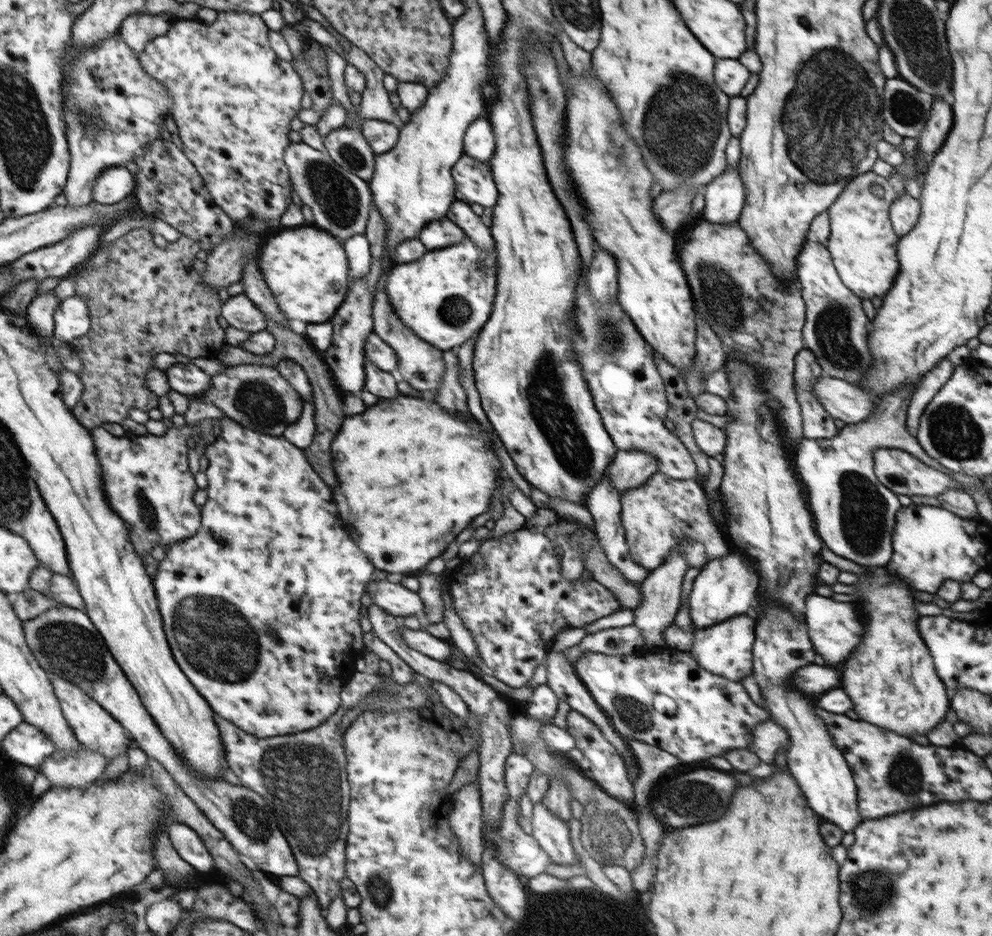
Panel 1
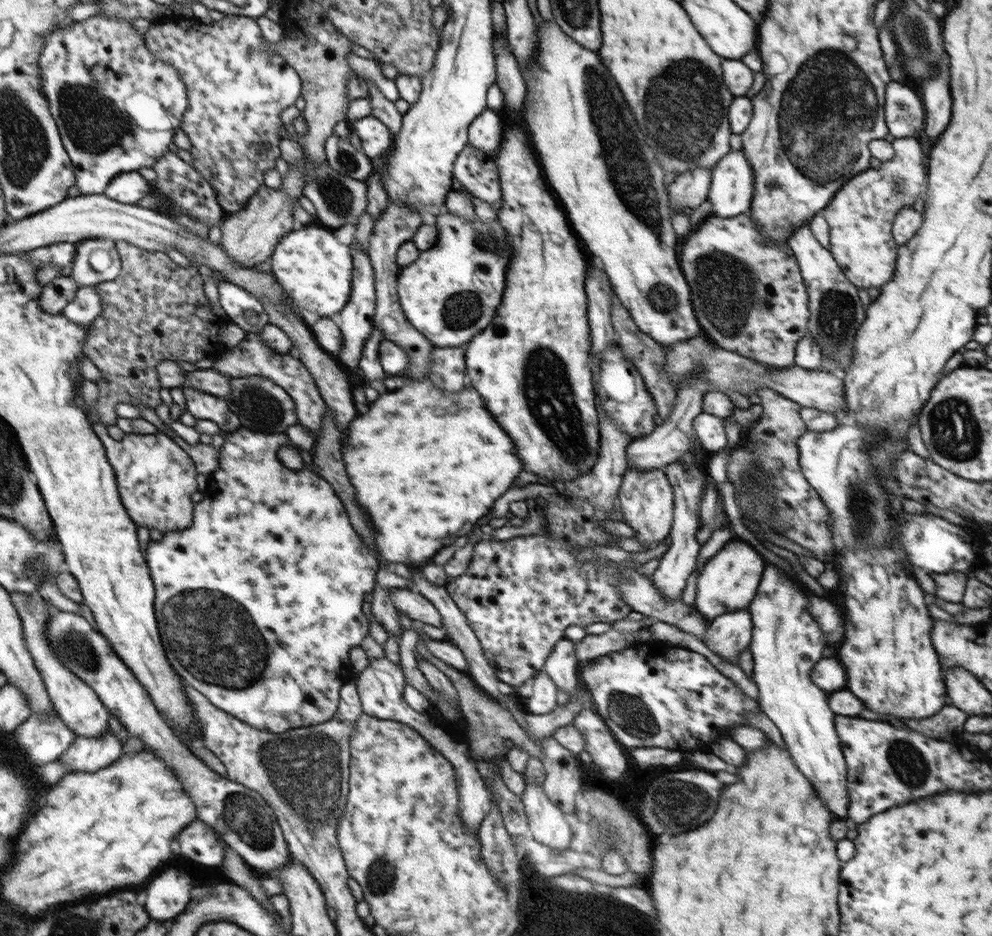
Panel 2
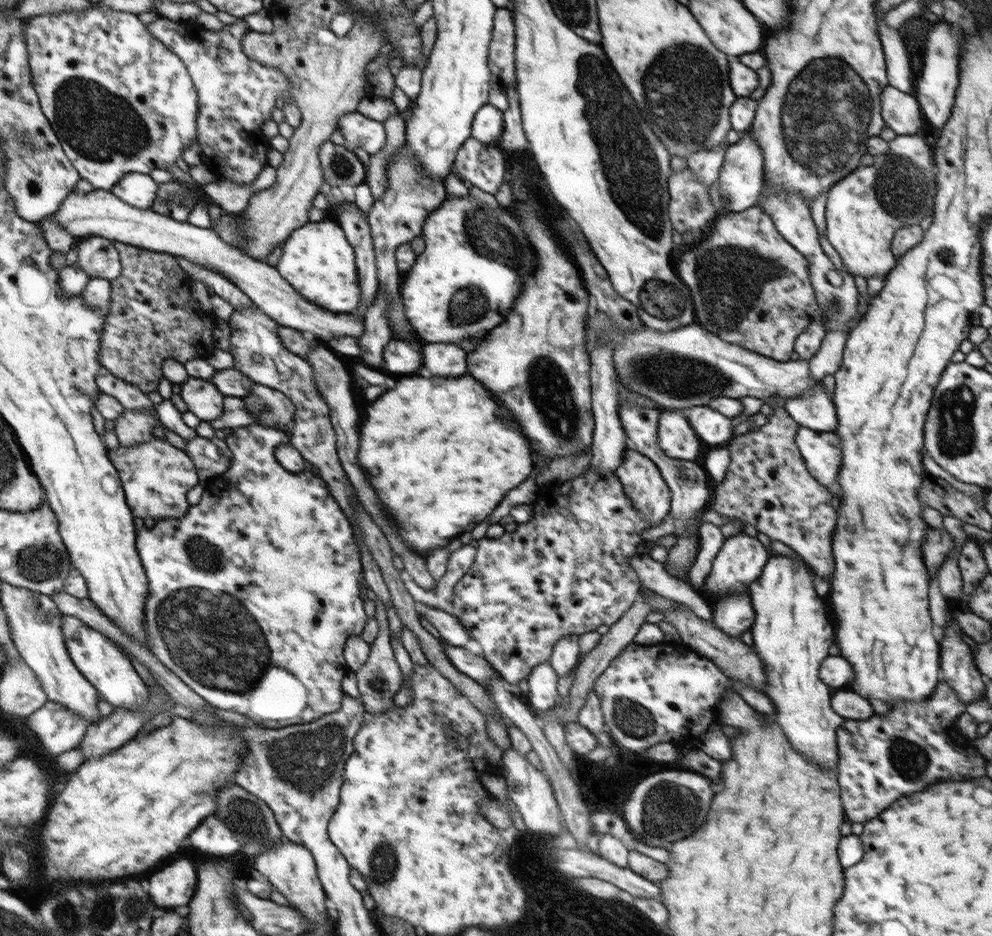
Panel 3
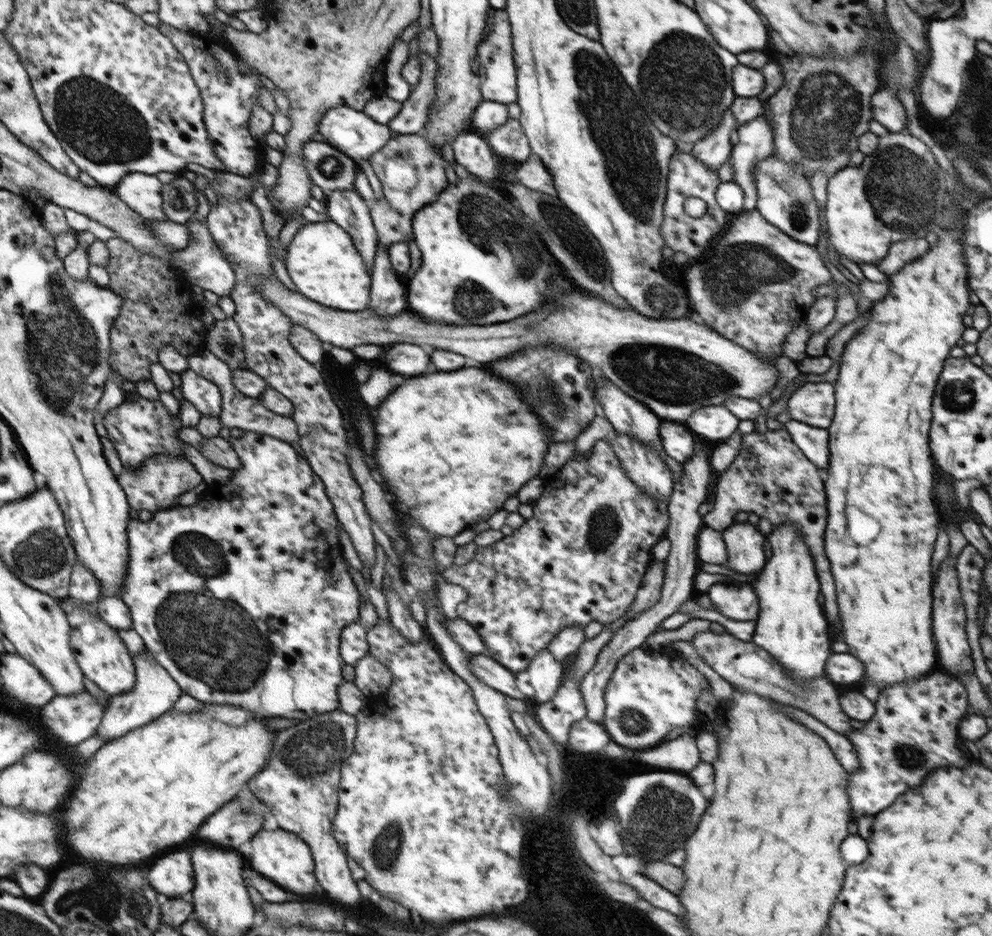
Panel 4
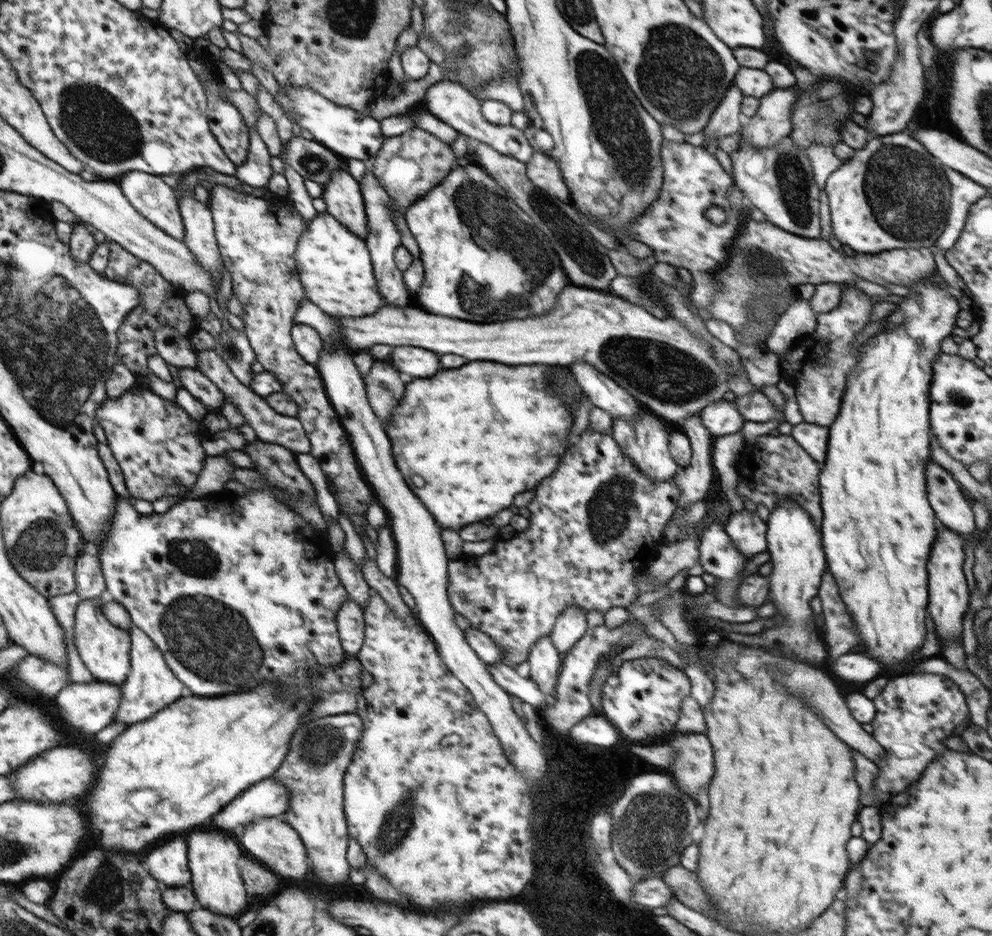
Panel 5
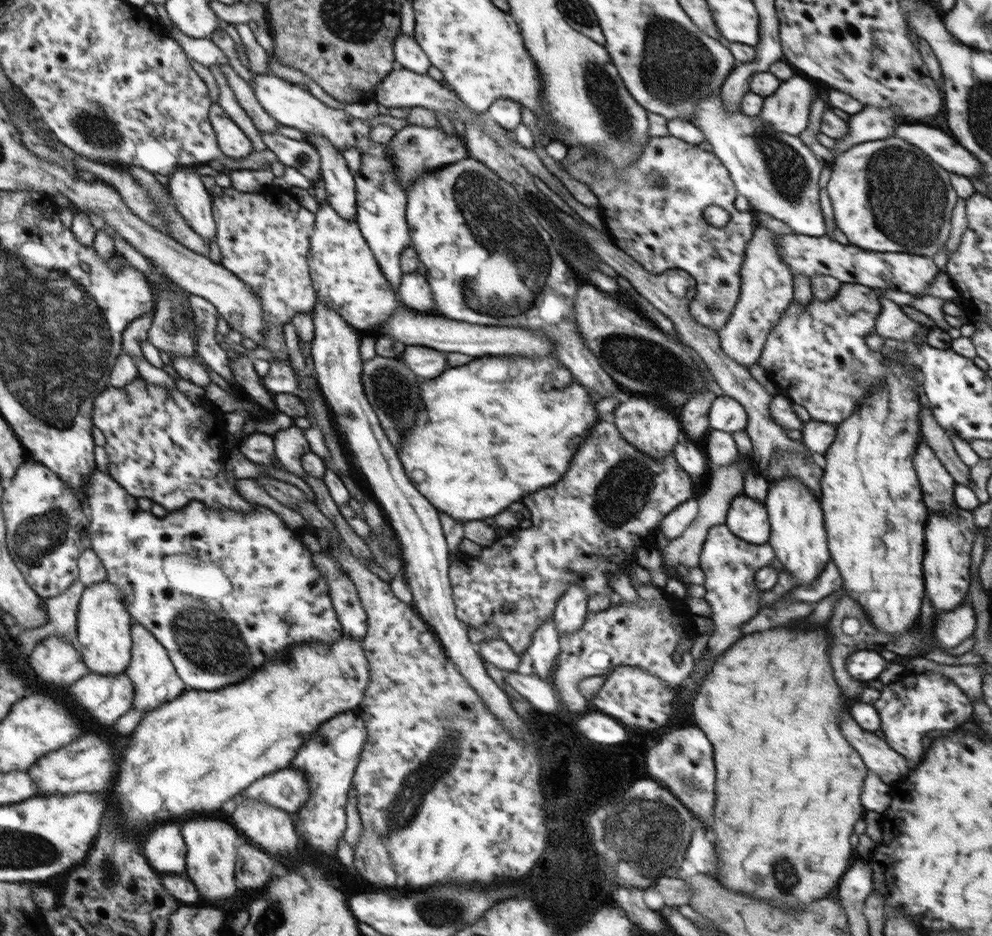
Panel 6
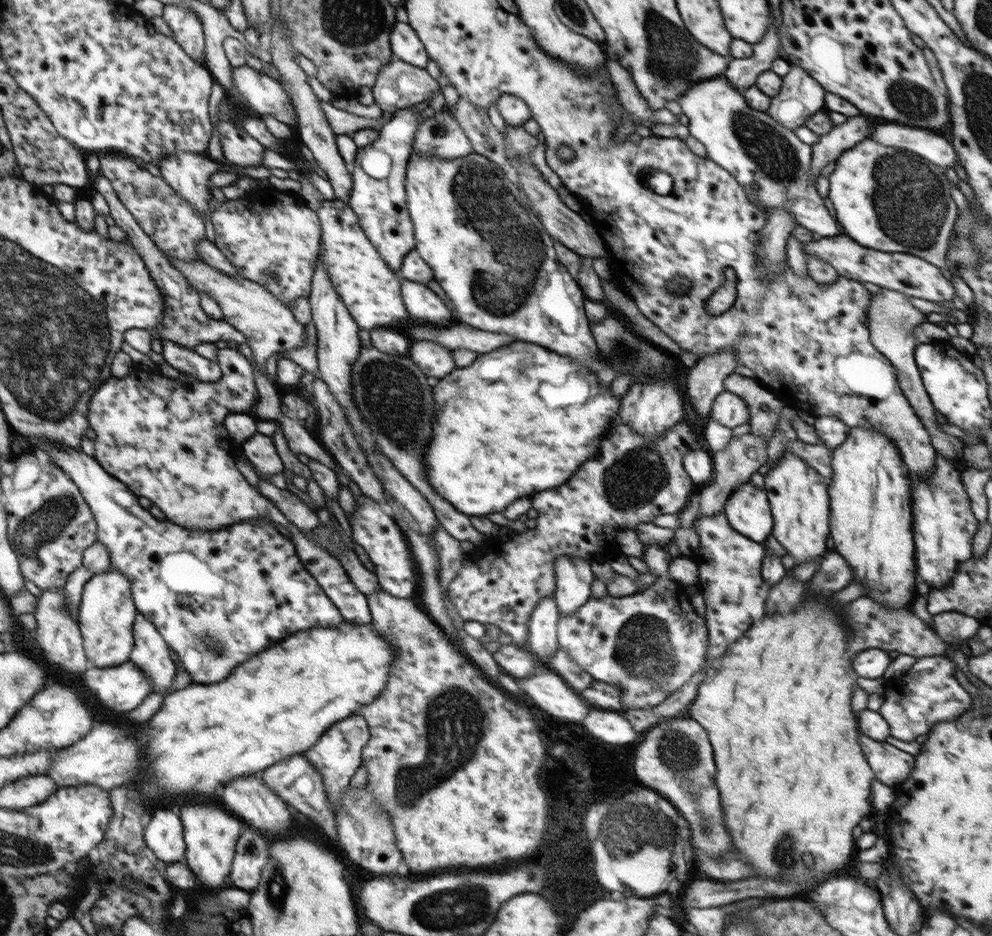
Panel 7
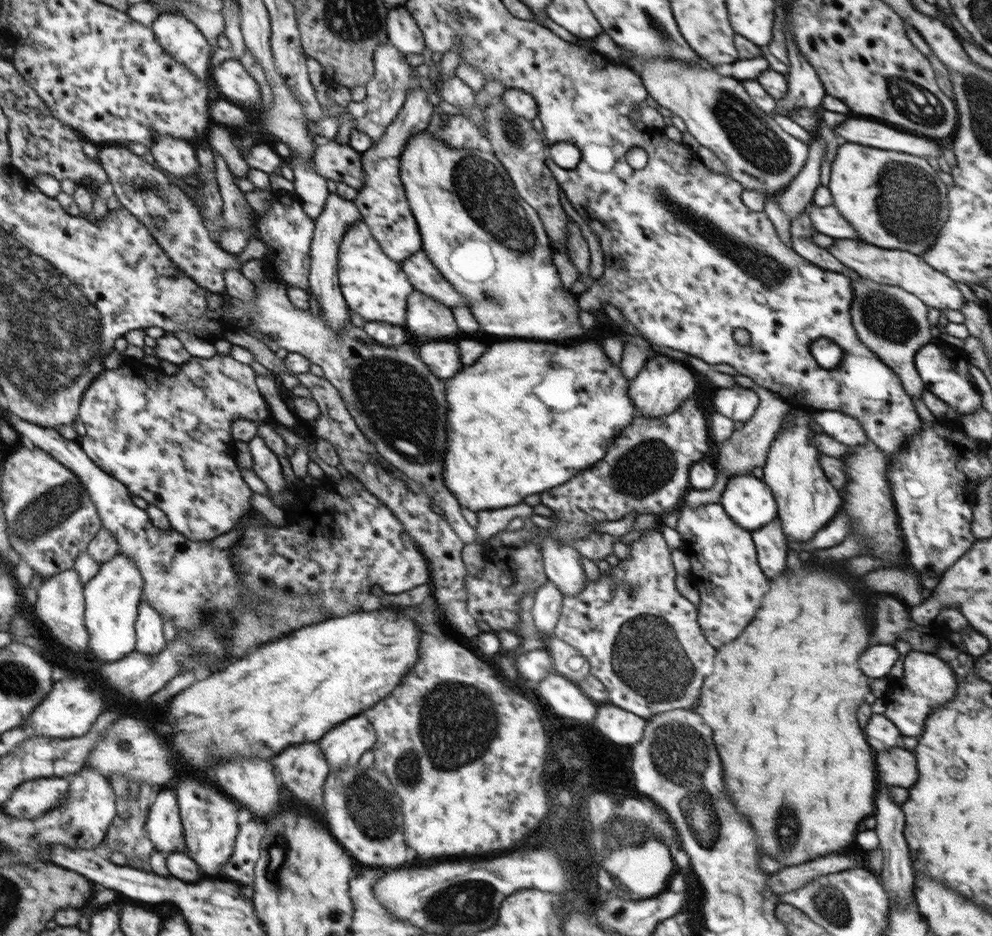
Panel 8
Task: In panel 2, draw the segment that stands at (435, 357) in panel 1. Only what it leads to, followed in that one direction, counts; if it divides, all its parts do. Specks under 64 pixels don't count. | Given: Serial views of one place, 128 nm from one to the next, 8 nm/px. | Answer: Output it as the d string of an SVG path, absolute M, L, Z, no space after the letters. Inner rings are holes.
M389 199L388 206L384 209L381 218L373 222L372 233L368 235L367 253L370 264L374 271L376 306L374 325L382 331L386 340L396 343L408 353L408 359L412 368L406 368L404 374L412 379L428 378L430 372L430 355L432 355L433 344L416 327L413 327L404 316L400 306L397 291L398 274L401 267L397 263L397 252L405 242L412 241L416 231L428 218L414 207L408 207L404 203L398 203Z

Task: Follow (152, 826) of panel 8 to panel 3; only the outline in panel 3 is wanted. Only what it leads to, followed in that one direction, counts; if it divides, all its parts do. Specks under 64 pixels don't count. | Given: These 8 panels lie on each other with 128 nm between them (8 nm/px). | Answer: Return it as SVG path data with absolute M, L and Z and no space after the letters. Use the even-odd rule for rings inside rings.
M178 858L178 860L172 860L168 866L160 868L158 872L154 872L148 878L148 888L146 889L153 902L165 910L174 910L176 907L187 909L193 904L198 892L200 892L201 877L200 870L196 872L194 864L188 858Z

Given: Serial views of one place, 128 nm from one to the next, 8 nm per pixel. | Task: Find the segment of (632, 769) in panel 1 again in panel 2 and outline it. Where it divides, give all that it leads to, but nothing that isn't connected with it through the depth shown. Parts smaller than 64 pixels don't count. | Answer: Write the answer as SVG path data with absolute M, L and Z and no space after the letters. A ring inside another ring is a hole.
M564 638L556 643L543 669L556 683L557 688L572 696L578 693L581 665L576 658L575 644L570 639Z

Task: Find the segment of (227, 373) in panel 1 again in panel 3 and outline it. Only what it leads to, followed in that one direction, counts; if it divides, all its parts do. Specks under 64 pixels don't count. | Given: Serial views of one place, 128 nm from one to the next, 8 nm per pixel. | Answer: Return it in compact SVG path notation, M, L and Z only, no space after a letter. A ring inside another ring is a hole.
M255 383L252 392L242 399L258 425L273 429L278 425L292 426L296 408L283 392Z

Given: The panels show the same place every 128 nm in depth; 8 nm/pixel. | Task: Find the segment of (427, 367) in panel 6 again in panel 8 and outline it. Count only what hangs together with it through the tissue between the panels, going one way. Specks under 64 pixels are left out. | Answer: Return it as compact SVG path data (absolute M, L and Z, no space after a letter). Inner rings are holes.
M428 342L418 352L424 364L440 378L452 378L464 368L464 364L460 362L460 352L456 344Z

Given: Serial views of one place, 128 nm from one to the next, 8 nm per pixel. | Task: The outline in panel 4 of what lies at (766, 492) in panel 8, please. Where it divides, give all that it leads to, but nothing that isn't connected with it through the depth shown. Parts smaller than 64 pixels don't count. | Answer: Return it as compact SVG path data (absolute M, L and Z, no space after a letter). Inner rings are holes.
M734 521L723 533L728 554L728 569L742 574L760 572L767 564L764 554L766 536L747 521Z

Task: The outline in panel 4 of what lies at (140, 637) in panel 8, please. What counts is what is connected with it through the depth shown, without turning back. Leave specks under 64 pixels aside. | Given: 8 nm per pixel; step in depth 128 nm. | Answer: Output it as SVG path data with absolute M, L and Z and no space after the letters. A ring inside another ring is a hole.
M147 648L142 653L134 655L136 662L136 684L132 690L110 697L102 723L96 732L101 738L112 741L120 739L135 728L143 727L154 719L173 709L176 701L182 696L183 688L171 676Z

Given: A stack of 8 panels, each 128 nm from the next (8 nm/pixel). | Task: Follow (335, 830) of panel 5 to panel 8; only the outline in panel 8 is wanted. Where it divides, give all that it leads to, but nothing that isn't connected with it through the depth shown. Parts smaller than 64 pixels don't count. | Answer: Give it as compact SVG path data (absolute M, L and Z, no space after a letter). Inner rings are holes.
M358 714L332 727L318 745L328 759L330 771L355 765L374 746L376 731L364 714Z

